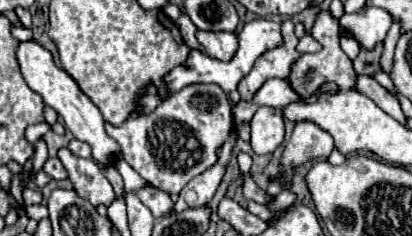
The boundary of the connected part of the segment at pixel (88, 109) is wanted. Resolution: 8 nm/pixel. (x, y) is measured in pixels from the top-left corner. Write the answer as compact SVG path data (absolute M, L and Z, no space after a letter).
M30 39L30 41L22 41L18 45L16 57L18 57L20 69L22 69L22 75L24 75L26 83L28 83L28 87L32 91L36 91L38 95L42 95L44 103L50 105L64 119L66 129L70 129L76 139L80 139L80 141L84 141L84 143L88 143L92 147L92 157L96 161L100 161L102 165L110 165L108 157L112 153L120 151L118 143L114 143L114 139L108 137L108 133L104 129L104 119L102 119L100 109L80 91L78 83L64 69L60 69L54 63L52 53L48 49L44 49L36 39Z

